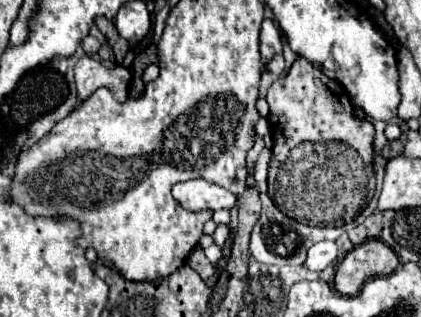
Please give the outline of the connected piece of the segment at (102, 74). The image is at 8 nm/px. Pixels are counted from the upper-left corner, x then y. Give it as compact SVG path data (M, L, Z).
M82 56L76 62L74 72L76 72L76 90L78 90L76 106L86 102L98 88L108 88L118 102L128 100L128 84L130 84L128 68L104 66L92 56Z

